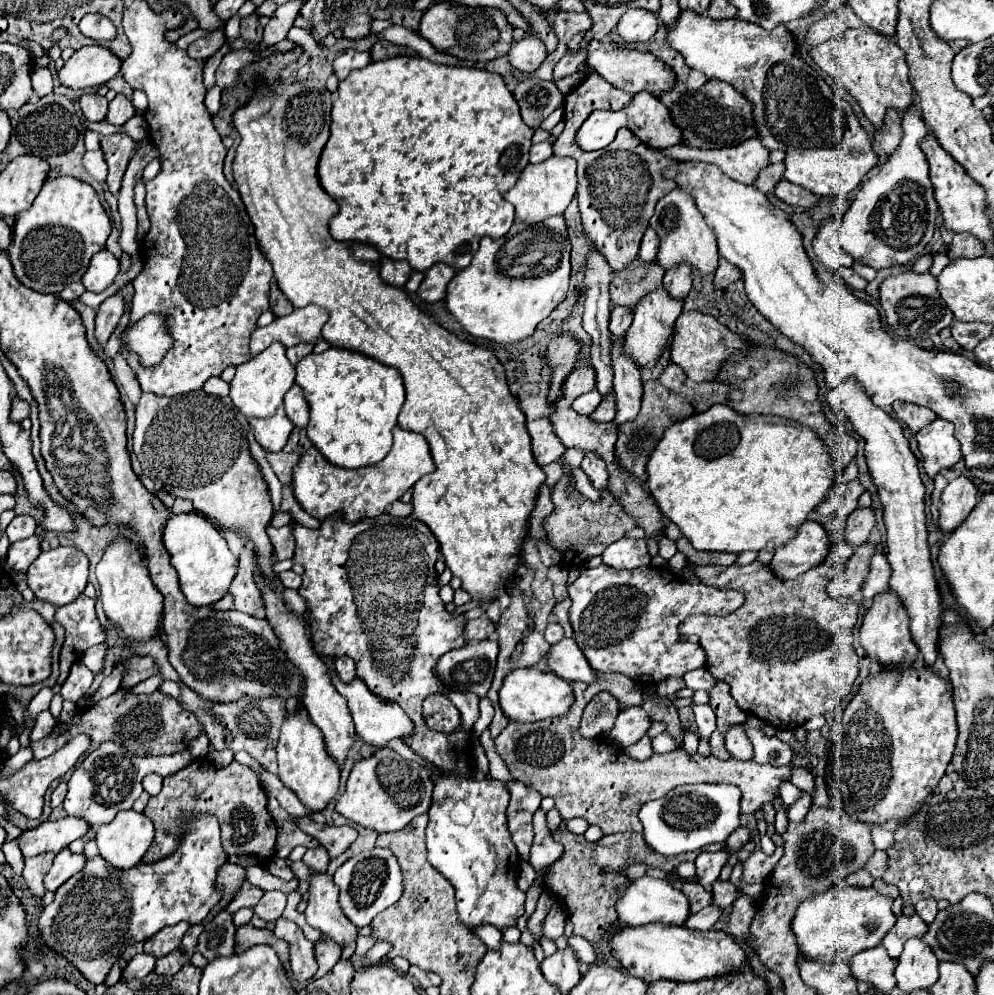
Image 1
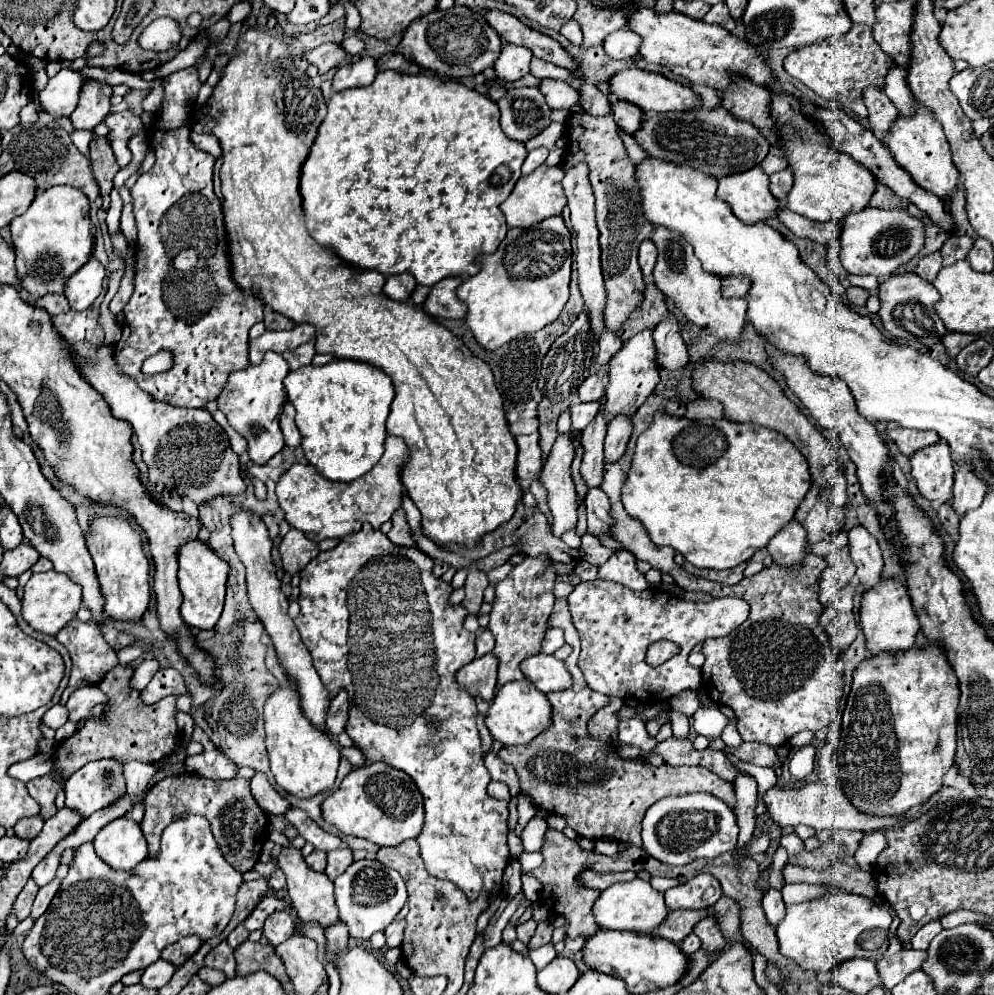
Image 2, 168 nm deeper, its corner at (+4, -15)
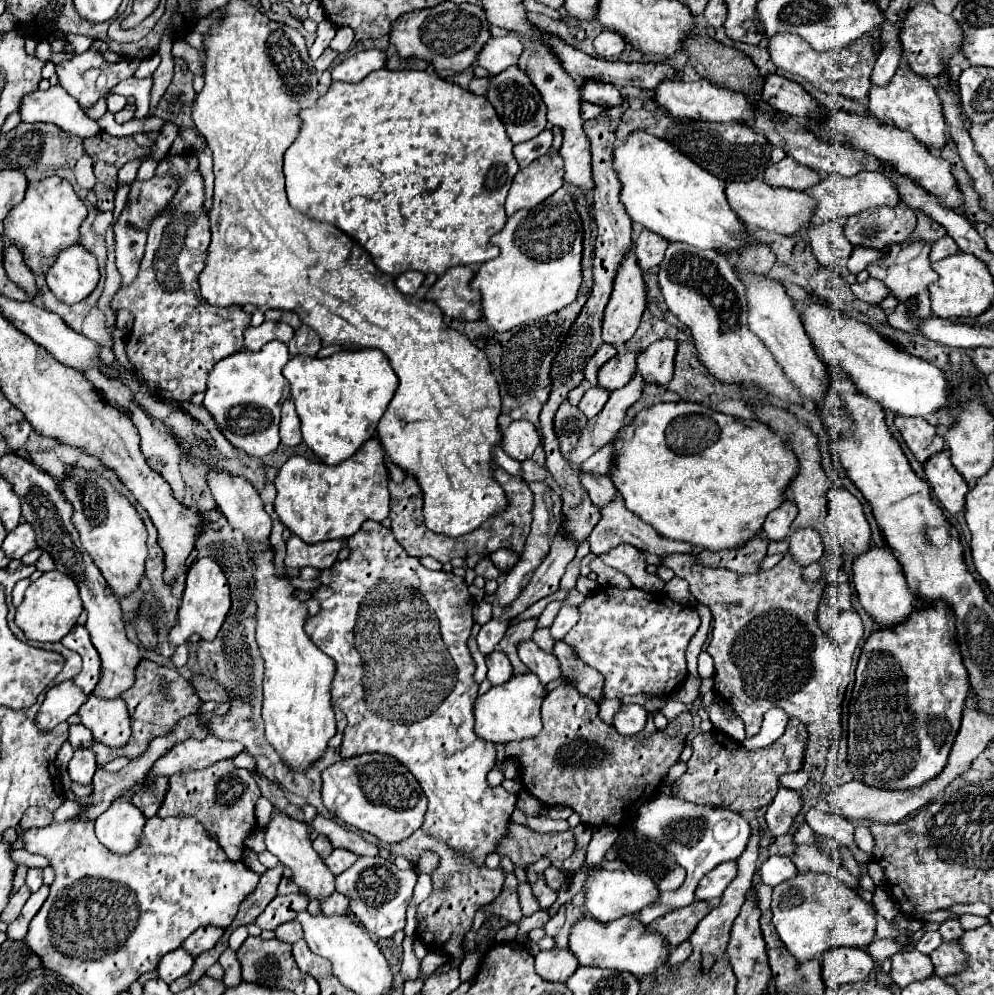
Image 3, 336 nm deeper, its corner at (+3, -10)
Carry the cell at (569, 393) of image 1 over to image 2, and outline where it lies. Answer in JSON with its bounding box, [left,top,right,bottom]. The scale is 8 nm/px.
[578,369,608,401]

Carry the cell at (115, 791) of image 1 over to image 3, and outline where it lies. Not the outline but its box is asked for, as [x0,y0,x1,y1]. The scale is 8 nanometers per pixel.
[67,748,97,786]

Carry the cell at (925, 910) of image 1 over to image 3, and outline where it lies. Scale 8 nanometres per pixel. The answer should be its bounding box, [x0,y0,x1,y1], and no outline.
[915,930,943,954]

